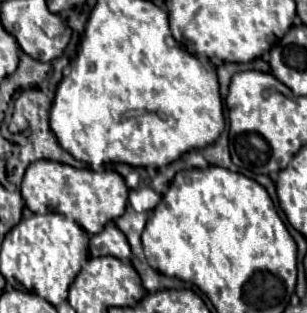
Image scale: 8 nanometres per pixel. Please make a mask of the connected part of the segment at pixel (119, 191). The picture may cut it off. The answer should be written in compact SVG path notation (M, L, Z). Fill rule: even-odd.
M38 160L28 166L22 180L22 198L32 212L60 212L72 218L88 234L98 234L106 222L124 214L128 202L128 186L114 170L94 172L88 168L72 168L54 160Z

